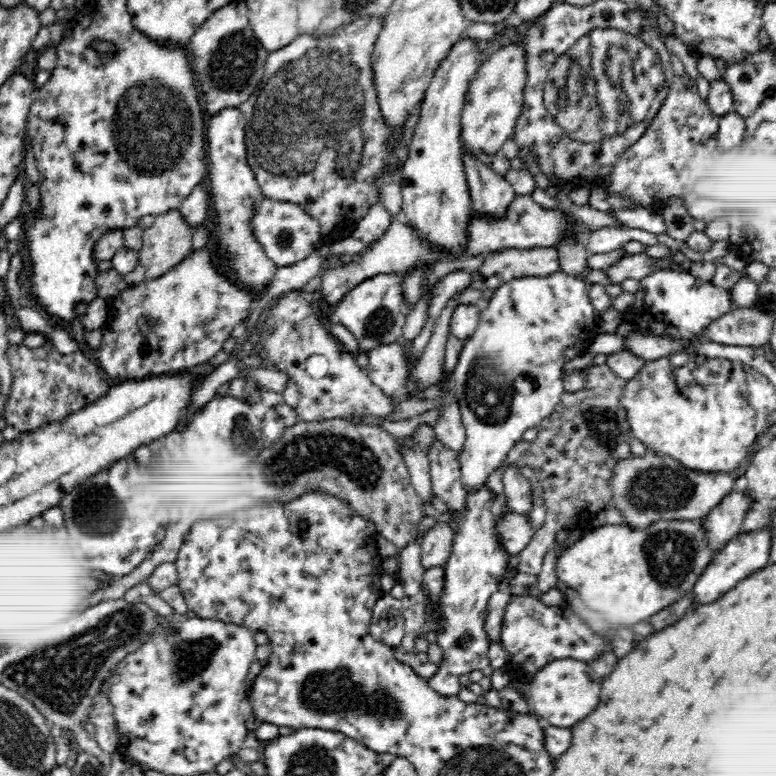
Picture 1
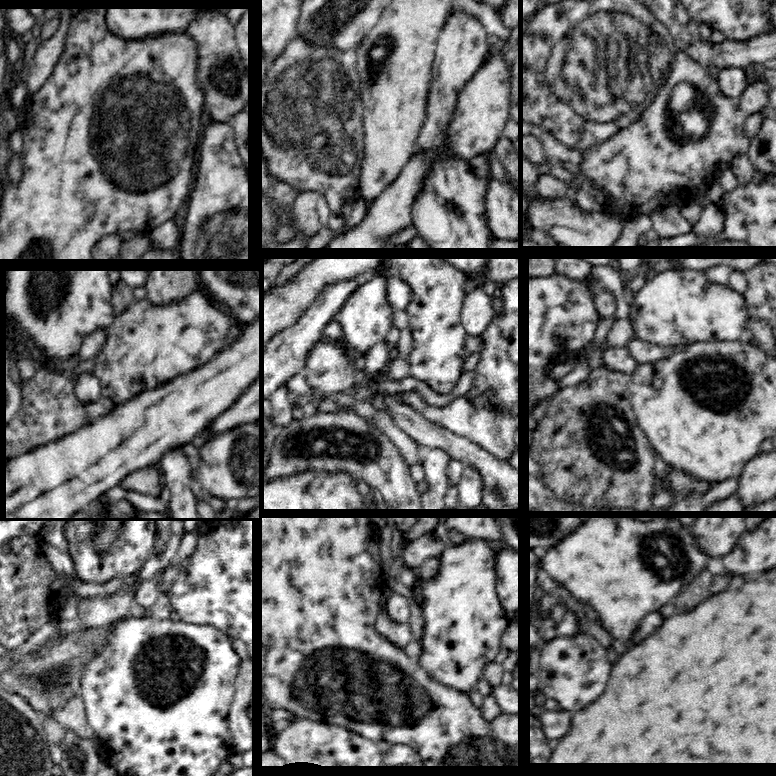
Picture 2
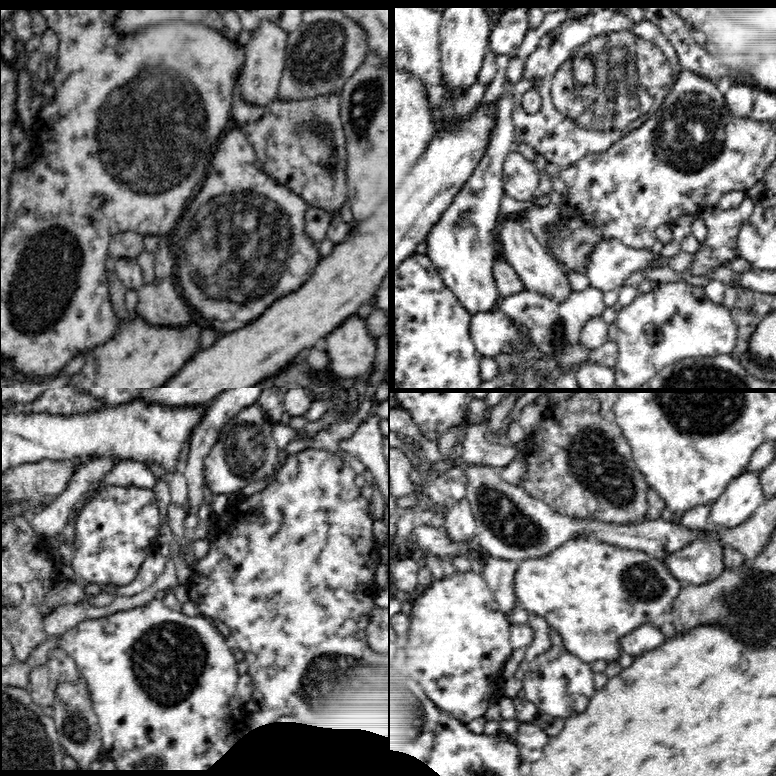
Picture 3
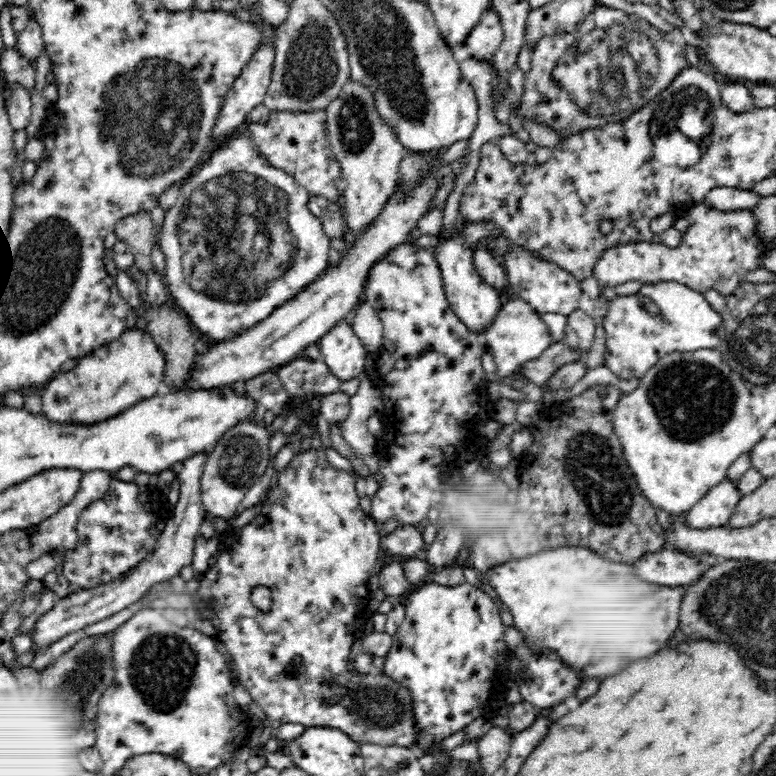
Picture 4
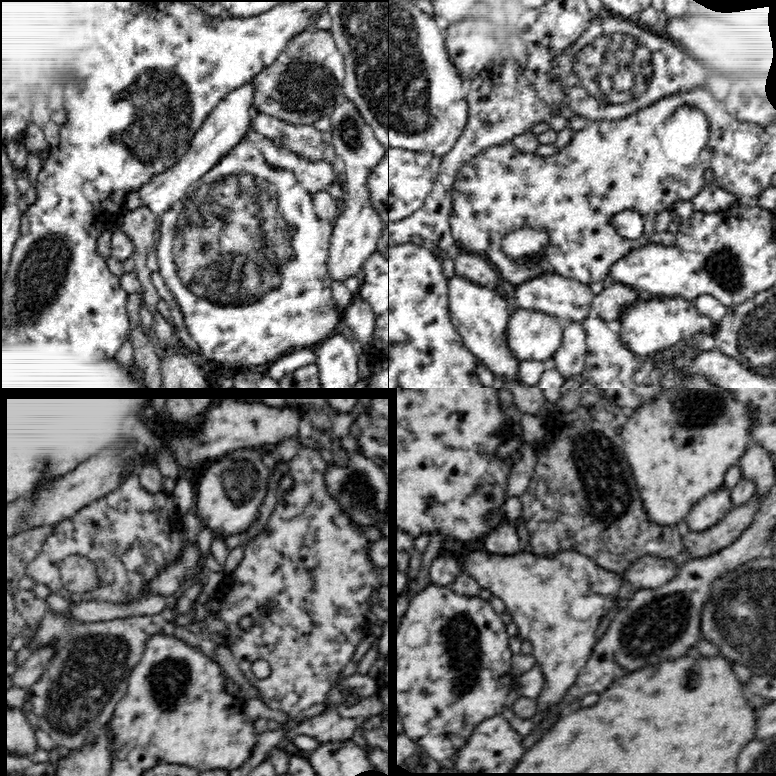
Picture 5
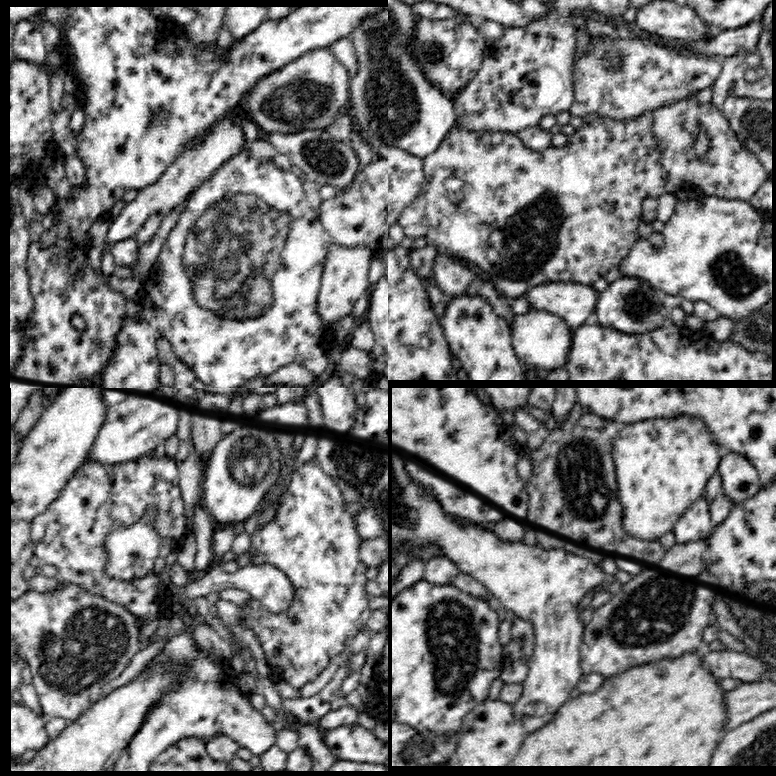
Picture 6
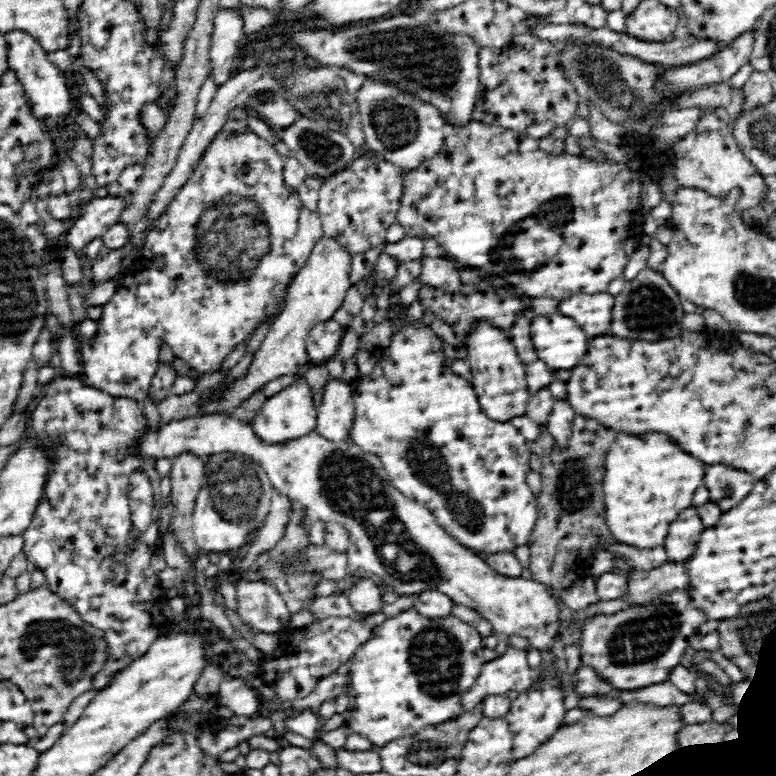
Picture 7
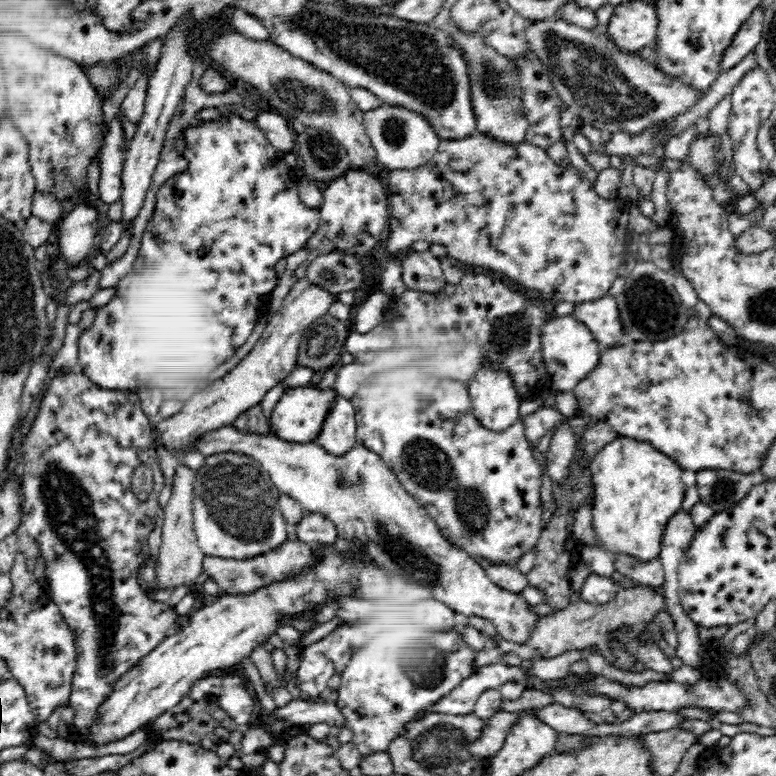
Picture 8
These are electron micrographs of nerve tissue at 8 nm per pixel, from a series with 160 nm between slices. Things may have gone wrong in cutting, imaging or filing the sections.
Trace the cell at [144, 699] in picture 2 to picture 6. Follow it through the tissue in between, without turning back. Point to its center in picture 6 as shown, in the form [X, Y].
[209, 702]

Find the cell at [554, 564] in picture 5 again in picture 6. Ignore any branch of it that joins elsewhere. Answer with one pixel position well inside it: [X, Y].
[365, 459]

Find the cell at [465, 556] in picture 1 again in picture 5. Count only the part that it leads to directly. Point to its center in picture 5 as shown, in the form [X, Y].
[449, 666]

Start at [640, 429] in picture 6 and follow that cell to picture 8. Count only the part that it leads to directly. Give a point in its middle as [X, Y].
[637, 489]

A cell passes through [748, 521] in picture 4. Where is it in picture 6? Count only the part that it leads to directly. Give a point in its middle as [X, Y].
[680, 562]

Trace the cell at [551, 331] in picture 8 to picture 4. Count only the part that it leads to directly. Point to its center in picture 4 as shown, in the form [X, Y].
[519, 334]

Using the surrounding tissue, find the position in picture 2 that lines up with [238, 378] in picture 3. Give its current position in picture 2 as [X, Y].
[243, 381]

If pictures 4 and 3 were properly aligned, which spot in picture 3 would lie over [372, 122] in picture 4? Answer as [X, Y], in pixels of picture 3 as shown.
[373, 131]

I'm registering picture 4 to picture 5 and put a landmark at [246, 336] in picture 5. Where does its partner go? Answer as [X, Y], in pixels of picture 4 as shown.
[245, 334]

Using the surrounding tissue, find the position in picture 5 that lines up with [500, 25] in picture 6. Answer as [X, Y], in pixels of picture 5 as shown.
[506, 31]

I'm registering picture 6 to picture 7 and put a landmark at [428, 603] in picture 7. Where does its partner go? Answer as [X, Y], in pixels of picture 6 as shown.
[434, 584]

